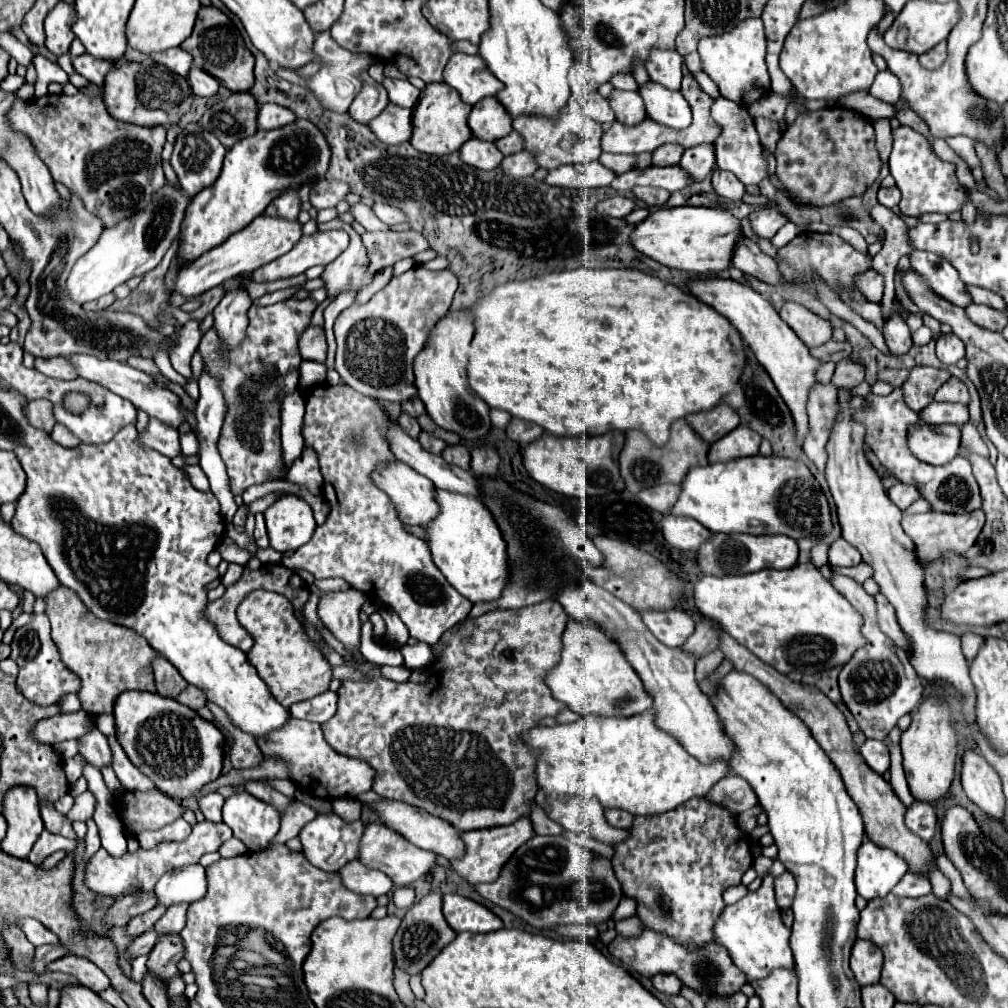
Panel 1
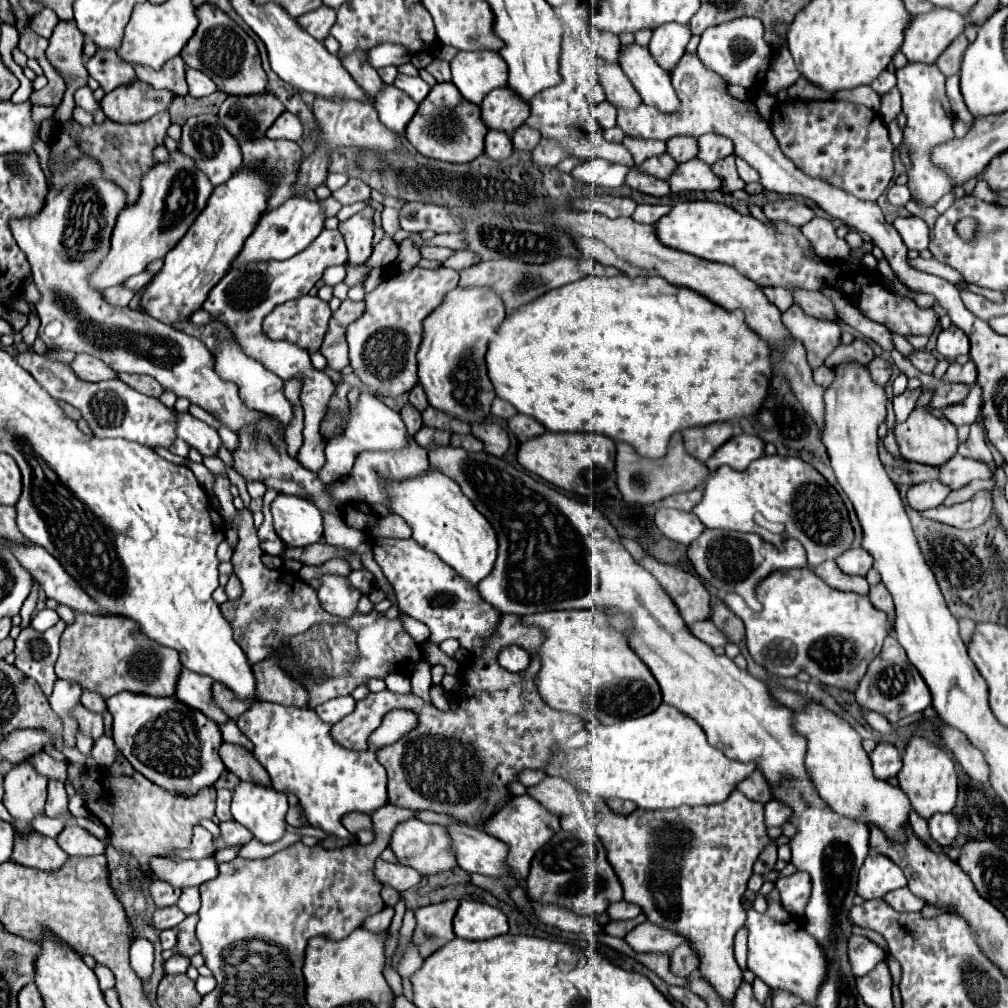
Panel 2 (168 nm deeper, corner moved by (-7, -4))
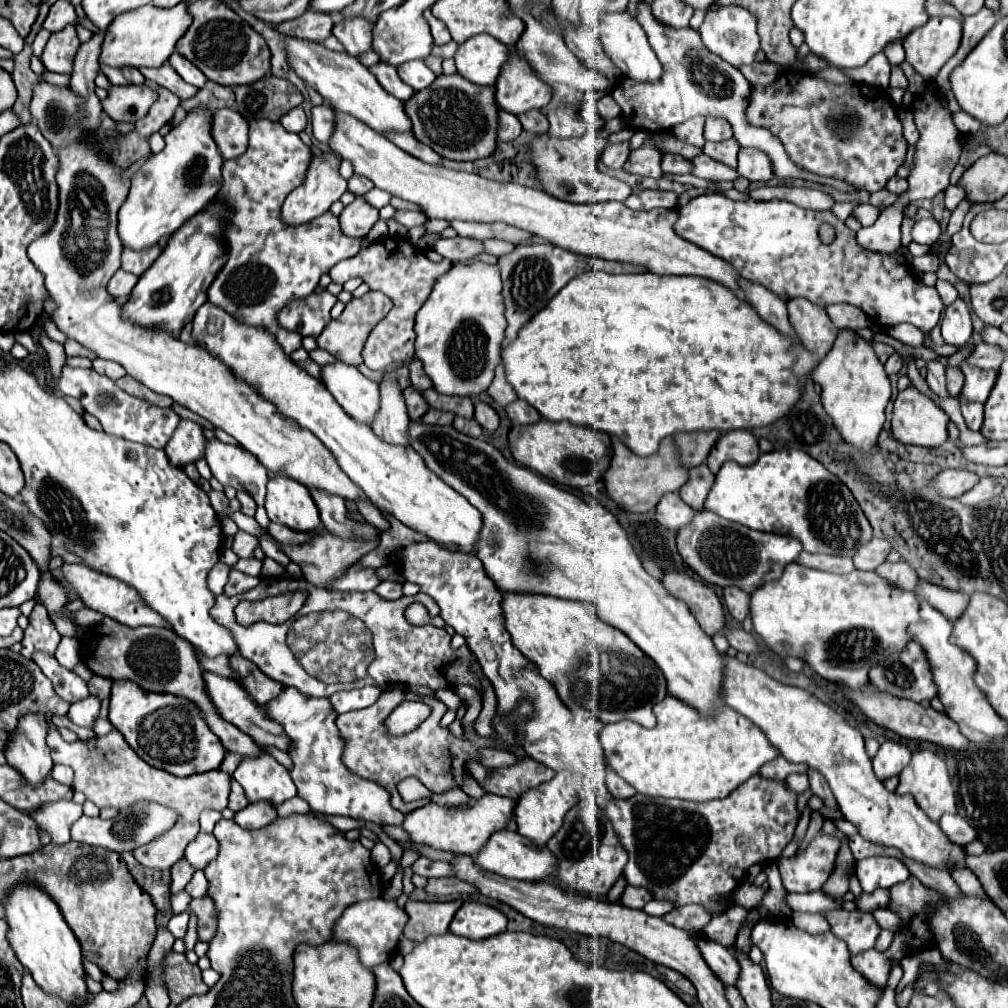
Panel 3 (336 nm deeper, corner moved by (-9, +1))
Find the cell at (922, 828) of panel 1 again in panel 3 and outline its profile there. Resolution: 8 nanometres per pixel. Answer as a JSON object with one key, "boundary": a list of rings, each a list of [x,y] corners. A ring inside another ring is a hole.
{"boundary":[[[943,815],[939,821],[941,829],[945,831],[945,835],[949,839],[953,839],[953,843],[961,843],[967,845],[975,839],[979,839],[979,831],[975,827],[971,827],[963,817],[959,815]]]}

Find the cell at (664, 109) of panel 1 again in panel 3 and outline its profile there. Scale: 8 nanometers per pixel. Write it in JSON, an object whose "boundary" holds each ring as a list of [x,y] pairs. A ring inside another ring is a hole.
{"boundary":[[[619,11],[619,13],[601,13],[599,15],[599,39],[603,43],[603,49],[607,57],[615,63],[617,69],[621,69],[623,75],[629,75],[631,79],[637,81],[657,81],[661,77],[661,63],[655,57],[653,49],[649,47],[645,39],[645,31],[641,25],[629,15],[629,11]]]}

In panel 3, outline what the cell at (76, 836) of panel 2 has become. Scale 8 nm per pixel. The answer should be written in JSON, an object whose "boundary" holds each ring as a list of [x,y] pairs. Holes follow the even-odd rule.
{"boundary":[[[137,801],[135,805],[129,805],[127,809],[123,809],[113,819],[85,817],[83,815],[71,827],[71,839],[79,841],[79,843],[85,843],[85,845],[107,847],[107,849],[113,849],[117,853],[123,853],[123,851],[133,851],[133,849],[157,839],[159,835],[167,833],[175,823],[177,823],[177,813],[171,807],[165,807],[165,805],[153,803],[153,801]]]}

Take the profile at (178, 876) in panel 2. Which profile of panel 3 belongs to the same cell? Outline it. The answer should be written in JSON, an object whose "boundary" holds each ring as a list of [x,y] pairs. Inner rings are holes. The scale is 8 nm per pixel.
{"boundary":[[[199,831],[199,835],[187,845],[185,849],[185,859],[189,859],[189,863],[195,869],[205,869],[205,865],[215,859],[219,853],[219,843],[215,839],[213,833],[203,833]]]}

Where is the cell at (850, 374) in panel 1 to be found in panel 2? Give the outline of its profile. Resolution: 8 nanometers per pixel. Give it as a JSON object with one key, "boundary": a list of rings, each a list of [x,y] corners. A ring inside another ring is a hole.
{"boundary":[[[881,356],[873,358],[873,360],[867,364],[867,370],[869,370],[873,382],[879,384],[879,386],[885,386],[887,380],[891,378],[891,364],[889,364],[885,358],[881,358]]]}

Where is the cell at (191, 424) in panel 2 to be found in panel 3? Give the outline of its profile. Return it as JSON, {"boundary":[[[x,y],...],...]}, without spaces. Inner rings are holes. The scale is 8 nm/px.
{"boundary":[[[207,441],[205,459],[213,477],[221,485],[233,485],[237,489],[241,487],[255,499],[257,505],[265,503],[267,471],[253,455],[249,455],[249,451],[221,441]]]}

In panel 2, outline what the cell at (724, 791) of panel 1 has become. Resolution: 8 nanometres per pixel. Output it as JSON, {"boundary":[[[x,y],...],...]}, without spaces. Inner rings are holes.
{"boundary":[[[753,772],[749,778],[741,780],[735,790],[745,794],[753,802],[767,804],[771,800],[771,788],[767,788],[767,782],[763,780],[763,776],[759,776],[759,772]]]}

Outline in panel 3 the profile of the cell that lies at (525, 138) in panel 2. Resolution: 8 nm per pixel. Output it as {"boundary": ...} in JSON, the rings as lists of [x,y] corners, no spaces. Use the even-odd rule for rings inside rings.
{"boundary":[[[533,109],[533,111],[527,111],[527,113],[523,113],[521,117],[521,125],[523,125],[523,129],[525,131],[531,131],[531,133],[545,133],[547,129],[549,129],[549,121],[547,121],[547,117],[539,111],[539,109]]]}

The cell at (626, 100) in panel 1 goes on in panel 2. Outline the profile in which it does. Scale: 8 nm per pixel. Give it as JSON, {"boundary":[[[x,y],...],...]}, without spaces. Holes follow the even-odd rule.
{"boundary":[[[595,58],[595,74],[599,76],[599,82],[607,94],[609,104],[625,110],[635,110],[643,102],[639,92],[635,92],[633,84],[629,82],[629,78],[623,74],[621,66],[611,66]]]}

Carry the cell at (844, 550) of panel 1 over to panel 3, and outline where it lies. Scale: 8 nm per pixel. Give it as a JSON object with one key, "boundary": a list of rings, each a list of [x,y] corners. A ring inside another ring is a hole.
{"boundary":[[[873,539],[869,543],[865,543],[865,547],[859,547],[857,555],[853,557],[855,569],[859,571],[875,571],[889,555],[891,545],[887,539]]]}

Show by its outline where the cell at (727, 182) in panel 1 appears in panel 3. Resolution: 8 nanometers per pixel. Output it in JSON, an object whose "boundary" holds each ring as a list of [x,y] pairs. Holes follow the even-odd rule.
{"boundary":[[[733,137],[727,141],[721,141],[721,143],[707,141],[703,147],[705,155],[709,155],[711,159],[719,159],[721,163],[725,163],[729,167],[737,167],[737,151],[739,151],[739,143]]]}

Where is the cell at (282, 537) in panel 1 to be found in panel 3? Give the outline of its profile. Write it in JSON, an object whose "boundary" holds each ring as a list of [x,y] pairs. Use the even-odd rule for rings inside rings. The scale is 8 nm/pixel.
{"boundary":[[[269,479],[265,509],[273,523],[287,525],[295,531],[313,531],[321,527],[319,511],[309,489],[293,479]]]}

